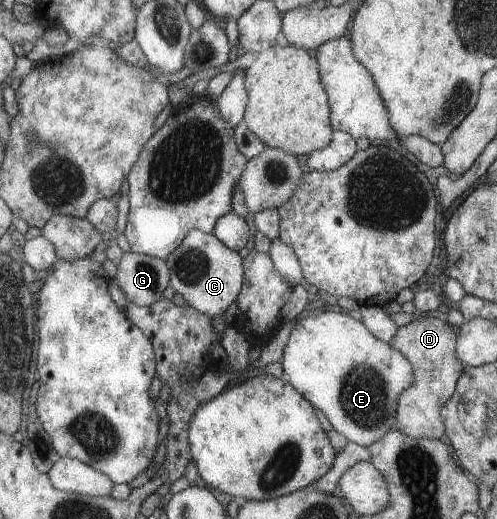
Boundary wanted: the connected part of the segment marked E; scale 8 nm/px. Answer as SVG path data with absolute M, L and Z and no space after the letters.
M317 308L303 313L292 326L282 352L283 378L287 380L316 410L326 417L332 430L348 442L368 448L396 424L396 405L400 394L412 386L414 374L408 358L386 342L376 338L362 322L340 309Z

